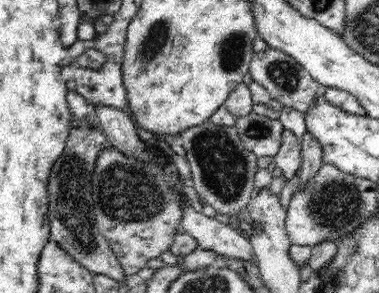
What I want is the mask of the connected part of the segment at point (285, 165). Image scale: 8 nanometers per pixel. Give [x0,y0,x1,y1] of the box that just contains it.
[271,129,302,180]

